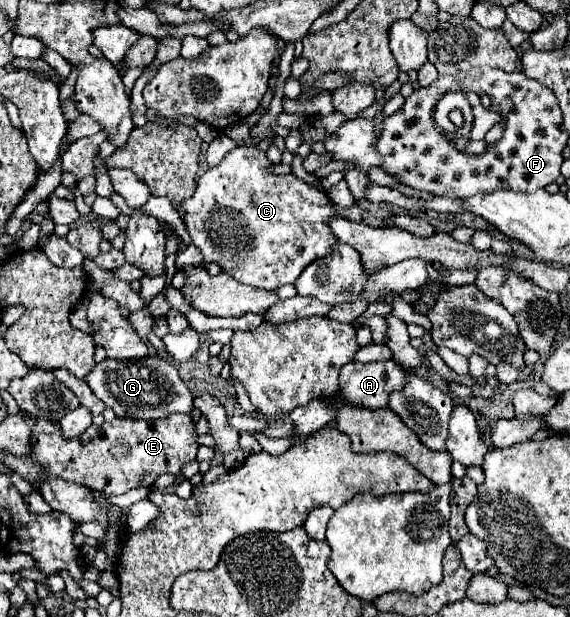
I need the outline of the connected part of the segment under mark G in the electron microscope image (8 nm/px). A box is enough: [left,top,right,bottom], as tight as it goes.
[86,356,194,420]

